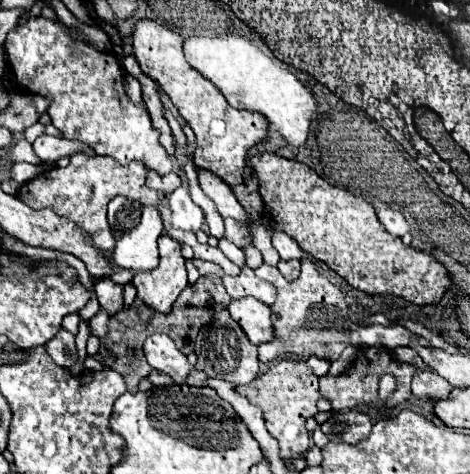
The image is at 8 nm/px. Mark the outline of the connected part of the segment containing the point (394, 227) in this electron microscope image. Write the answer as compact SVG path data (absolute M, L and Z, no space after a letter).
M392 208L378 210L378 218L380 218L380 222L386 226L386 230L388 230L392 236L404 236L404 234L410 230L404 214L398 212L398 210L392 210Z

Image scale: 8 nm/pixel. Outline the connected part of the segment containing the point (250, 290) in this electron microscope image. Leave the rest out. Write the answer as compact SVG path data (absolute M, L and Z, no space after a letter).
M244 266L238 276L224 276L222 282L226 286L226 292L232 296L232 300L252 296L264 302L266 306L272 306L276 300L276 288L270 282L260 280L248 266Z

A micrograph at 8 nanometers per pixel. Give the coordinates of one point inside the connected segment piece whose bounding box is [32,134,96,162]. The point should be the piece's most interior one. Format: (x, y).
(50, 149)

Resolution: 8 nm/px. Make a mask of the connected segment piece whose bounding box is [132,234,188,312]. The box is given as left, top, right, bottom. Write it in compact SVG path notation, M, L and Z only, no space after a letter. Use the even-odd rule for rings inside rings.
M170 236L158 238L160 264L150 272L138 272L132 284L138 290L138 298L152 310L170 310L178 294L188 286L186 260L182 258L182 244Z

